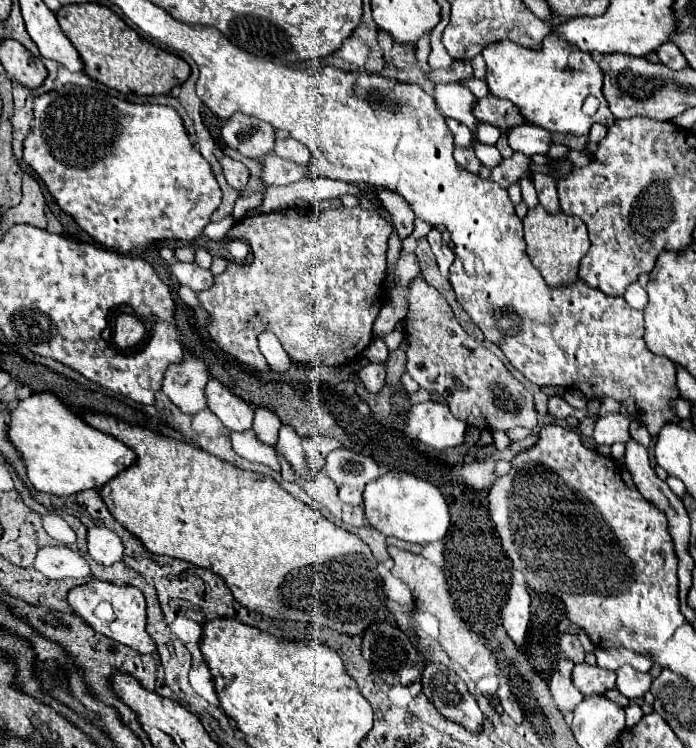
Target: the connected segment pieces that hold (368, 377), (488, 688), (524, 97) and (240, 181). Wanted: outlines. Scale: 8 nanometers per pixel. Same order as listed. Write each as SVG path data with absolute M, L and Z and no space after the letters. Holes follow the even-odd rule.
M368 363L360 369L360 381L364 383L364 387L370 393L378 393L384 385L384 377L386 377L386 367L384 363Z
M498 677L482 678L476 684L476 690L483 694L494 695L499 688Z
M550 33L546 35L542 49L526 49L512 41L498 41L484 49L482 53L488 73L486 83L494 97L508 99L516 107L520 107L522 115L550 131L550 133L572 133L572 135L588 135L592 123L610 125L614 123L614 115L610 115L606 99L600 95L604 73L594 63L590 55L584 51L578 51L578 47L570 47L570 43L562 43L558 35ZM586 95L598 95L600 107L590 117L582 113L582 103Z
M218 157L218 161L220 161L220 165L222 165L222 171L224 171L226 181L228 181L234 189L242 191L242 189L246 187L248 179L250 179L250 173L248 173L248 169L244 167L244 163L234 161L234 159L230 159L230 157Z

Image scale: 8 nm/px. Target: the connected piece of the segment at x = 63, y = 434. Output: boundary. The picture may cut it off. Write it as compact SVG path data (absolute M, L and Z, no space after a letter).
M52 391L34 393L20 401L18 409L12 411L8 437L26 463L30 483L38 491L52 495L102 489L102 485L136 461L136 453L130 447L84 423L84 419L66 407Z

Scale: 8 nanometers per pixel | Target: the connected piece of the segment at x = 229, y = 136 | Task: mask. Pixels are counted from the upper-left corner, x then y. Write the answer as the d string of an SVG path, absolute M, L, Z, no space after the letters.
M236 113L224 123L222 139L244 157L260 159L274 149L274 127L256 117Z

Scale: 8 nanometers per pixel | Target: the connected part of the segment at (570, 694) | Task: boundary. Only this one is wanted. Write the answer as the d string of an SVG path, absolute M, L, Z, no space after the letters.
M560 659L556 671L552 673L552 679L550 679L550 691L562 713L572 711L584 699L582 693L572 683L572 667L574 667L572 659Z

